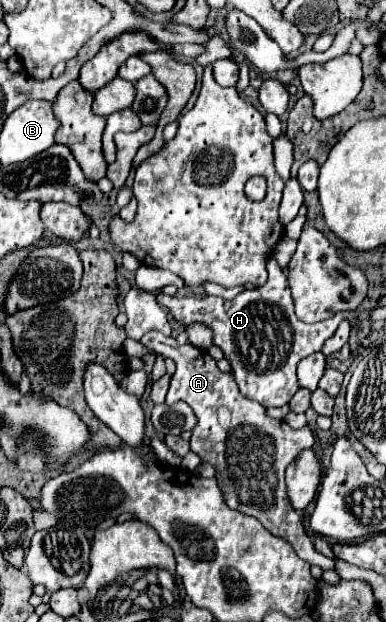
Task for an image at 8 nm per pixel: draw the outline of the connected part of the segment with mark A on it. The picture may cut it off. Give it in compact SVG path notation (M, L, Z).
M150 330L142 336L142 346L176 362L166 404L172 406L174 402L182 400L194 410L198 426L192 432L190 448L202 458L202 462L208 462L216 468L216 480L224 494L224 502L232 510L260 520L268 532L284 538L302 560L316 564L322 570L336 570L336 562L332 558L316 552L312 538L308 538L302 526L302 518L294 508L290 508L284 484L286 466L302 450L314 446L312 430L308 426L294 430L282 420L266 416L266 410L258 402L252 402L240 394L232 374L220 372L208 352L202 352L192 344L180 346L174 338L164 336L160 330Z

